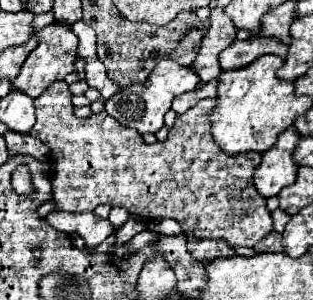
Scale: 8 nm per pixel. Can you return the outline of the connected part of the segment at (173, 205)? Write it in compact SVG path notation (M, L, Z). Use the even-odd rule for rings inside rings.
M55 81L43 95L35 99L37 121L31 137L43 141L51 149L51 203L57 211L83 213L93 211L97 205L125 207L131 215L139 219L163 219L171 217L181 223L185 235L193 235L195 239L227 239L231 245L253 247L261 241L269 231L273 231L273 219L267 209L265 197L261 197L253 185L253 171L261 161L257 151L249 155L225 155L213 143L209 115L213 107L217 107L217 99L203 99L187 113L177 115L175 127L169 131L169 139L163 143L147 145L139 131L117 123L105 111L91 115L87 119L75 117L75 107L71 103L73 95L67 89L65 81Z

